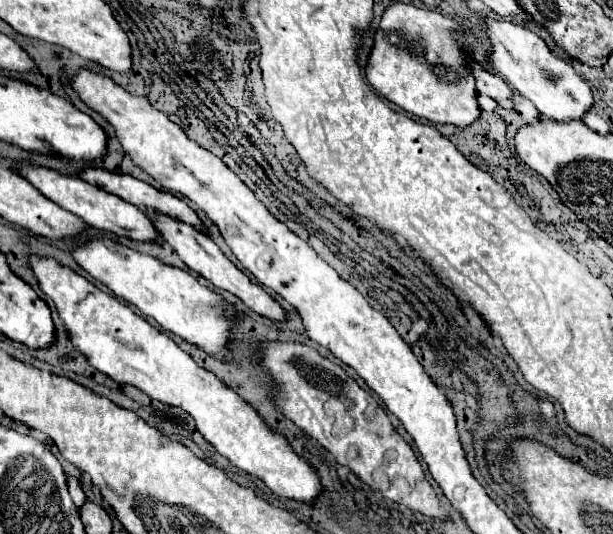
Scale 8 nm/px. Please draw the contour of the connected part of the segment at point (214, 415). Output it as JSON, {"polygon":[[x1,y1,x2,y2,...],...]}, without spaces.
{"polygon":[[31,255,29,265,41,291,55,303,71,345,87,357,89,365,117,383,133,385,149,397,189,413,197,423,197,431,221,455,245,473,259,477,273,493,303,503,315,501,321,493,315,469,303,463,297,453,291,453,291,445,283,435,271,433,249,403,225,387,213,373,199,367,167,333,161,333,149,321,135,315,129,305,103,293,57,259]]}

